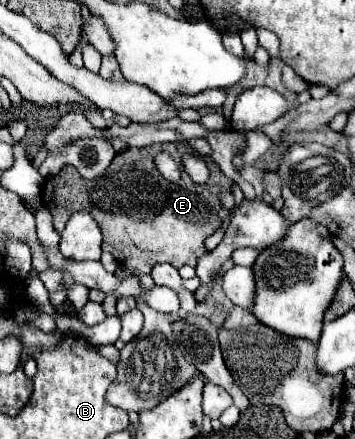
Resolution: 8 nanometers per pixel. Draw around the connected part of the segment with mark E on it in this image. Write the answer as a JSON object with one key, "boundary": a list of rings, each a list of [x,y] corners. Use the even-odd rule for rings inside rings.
{"boundary":[[[165,143],[165,145],[151,145],[151,147],[141,147],[141,149],[135,149],[135,147],[129,147],[121,153],[115,155],[115,159],[111,161],[111,165],[97,177],[97,179],[83,179],[75,167],[63,167],[63,171],[59,175],[55,175],[53,179],[45,181],[43,185],[43,205],[49,209],[49,213],[53,215],[53,225],[55,225],[55,231],[63,231],[67,219],[71,217],[71,213],[75,211],[89,211],[91,217],[97,221],[103,235],[102,250],[109,251],[118,263],[125,265],[127,269],[131,269],[135,275],[137,273],[149,273],[153,269],[153,265],[157,263],[171,263],[175,269],[181,269],[183,265],[191,265],[195,267],[197,259],[201,255],[205,255],[205,239],[211,237],[219,227],[221,227],[221,219],[217,217],[217,203],[221,203],[219,195],[221,193],[227,193],[233,189],[233,181],[227,179],[219,167],[215,167],[215,163],[211,163],[209,157],[205,157],[205,161],[209,163],[209,181],[205,185],[199,185],[199,183],[193,183],[189,173],[185,171],[183,163],[181,163],[181,155],[183,153],[191,153],[191,151],[185,151],[185,145],[177,145],[177,143]],[[159,151],[167,151],[171,153],[171,157],[179,163],[181,167],[181,175],[183,175],[183,181],[179,183],[169,183],[165,177],[159,175],[155,163],[153,163],[153,157],[155,153]]]}

